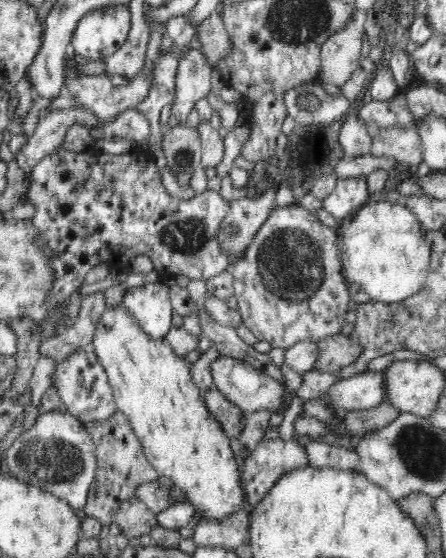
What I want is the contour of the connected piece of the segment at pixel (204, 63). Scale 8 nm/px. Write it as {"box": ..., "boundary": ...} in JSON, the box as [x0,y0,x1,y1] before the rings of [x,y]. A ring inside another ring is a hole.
{"box":[168,48,214,126],"boundary":[[[191,48],[180,58],[176,68],[175,96],[168,126],[185,124],[196,101],[207,97],[211,90],[210,73],[214,69],[207,56]]]}

